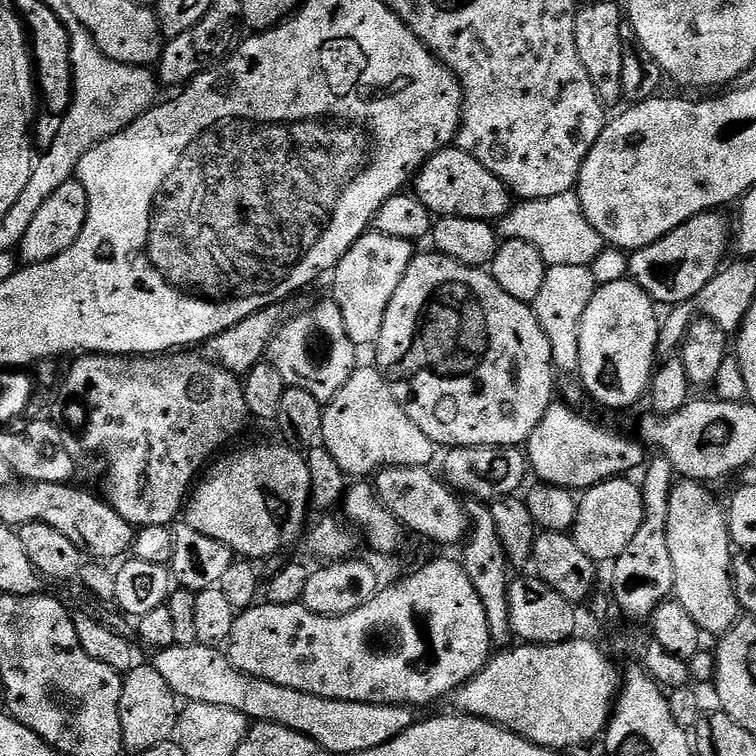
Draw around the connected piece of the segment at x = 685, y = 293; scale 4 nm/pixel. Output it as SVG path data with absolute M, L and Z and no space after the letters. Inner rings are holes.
M720 210L703 212L702 214L698 214L694 218L690 218L682 226L678 226L677 228L675 228L675 230L672 231L670 234L666 234L658 242L654 242L653 244L651 244L650 246L646 246L645 248L635 249L635 251L633 251L631 255L627 257L627 275L657 305L663 306L663 304L668 304L667 306L675 306L677 304L685 304L685 302L687 302L688 300L695 300L696 295L698 294L698 290L702 290L702 286L706 286L706 282L710 282L710 278L714 278L716 275L718 275L718 273L720 273L720 269L724 267L726 263L726 257L724 257L724 255L727 254L728 248L730 252L730 245L733 243L734 240L734 228L733 225L730 223L730 220L727 220L727 218L723 216L724 214L725 213Z

